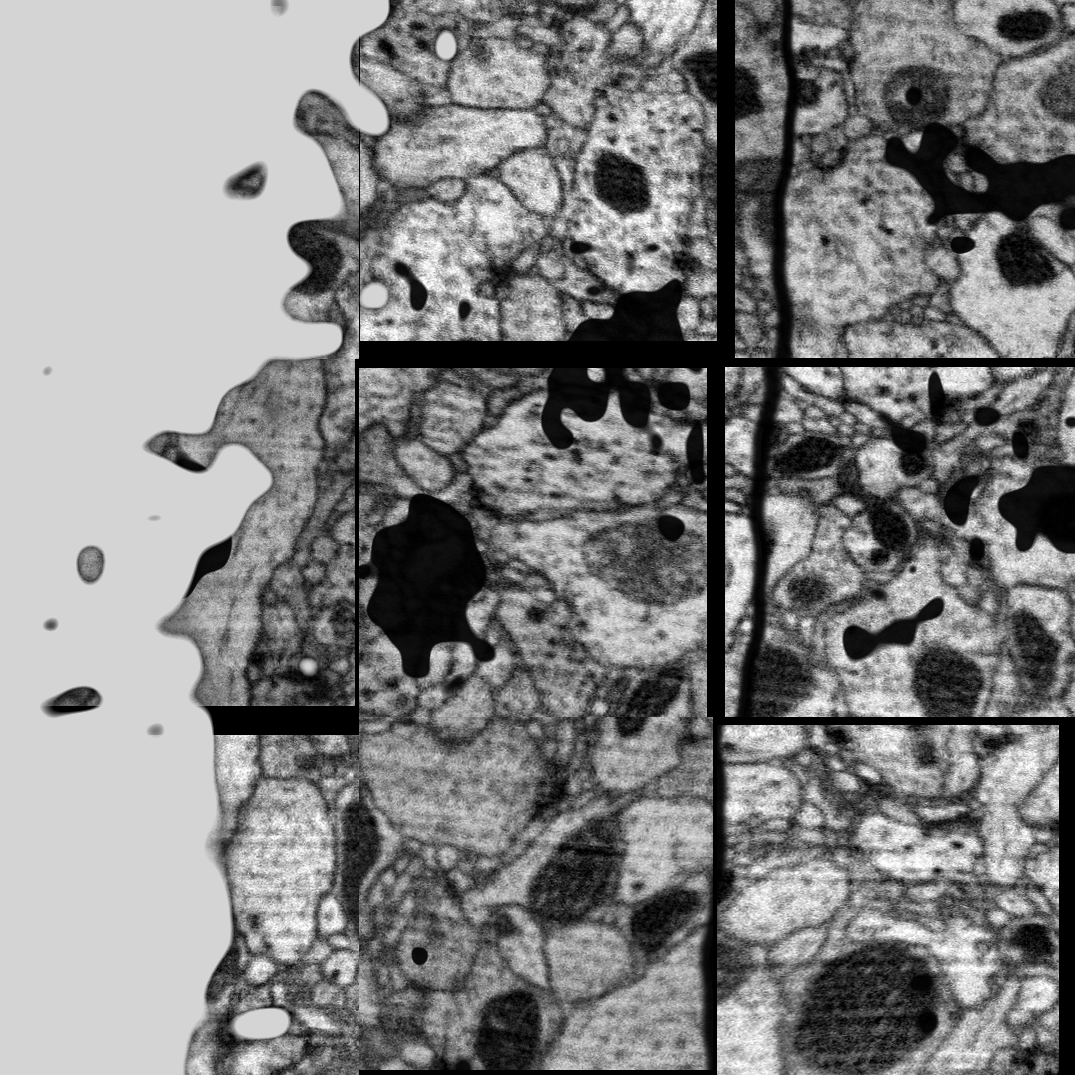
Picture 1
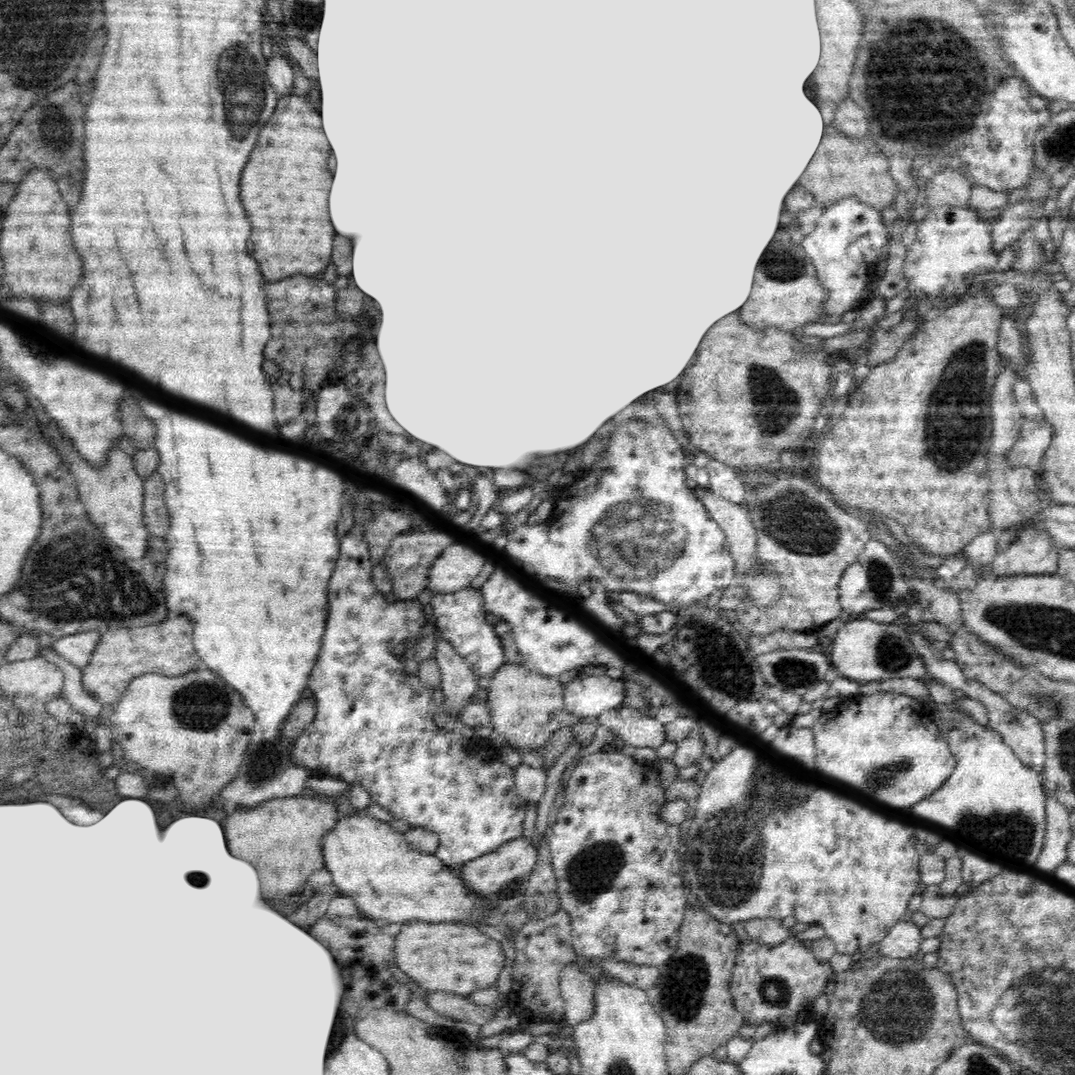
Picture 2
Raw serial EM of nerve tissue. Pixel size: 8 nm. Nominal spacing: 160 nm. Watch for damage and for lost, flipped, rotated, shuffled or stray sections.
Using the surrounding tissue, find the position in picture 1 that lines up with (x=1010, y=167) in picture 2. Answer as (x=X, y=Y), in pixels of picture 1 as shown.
(x=971, y=930)

